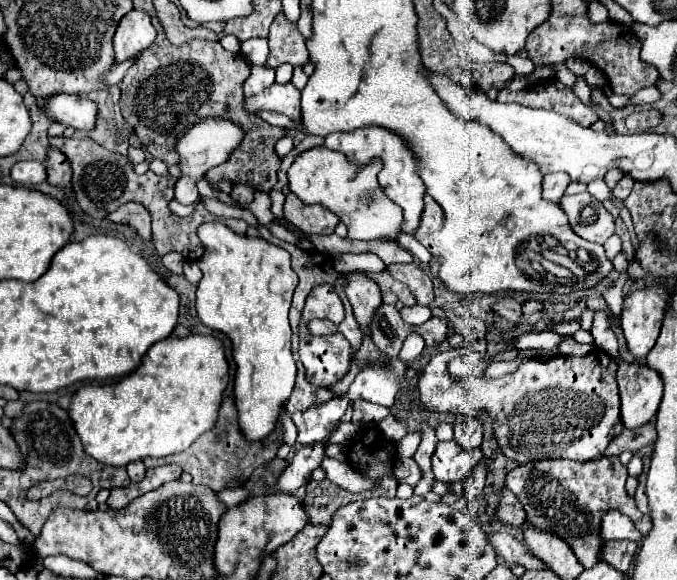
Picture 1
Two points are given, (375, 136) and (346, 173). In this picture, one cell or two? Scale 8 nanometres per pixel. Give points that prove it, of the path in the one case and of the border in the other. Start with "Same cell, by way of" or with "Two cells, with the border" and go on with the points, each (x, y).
Two cells, with the border (331, 149), (344, 153), (344, 156), (347, 156), (348, 160), (352, 161), (352, 164), (370, 164), (372, 160), (380, 159), (384, 165), (381, 174)

